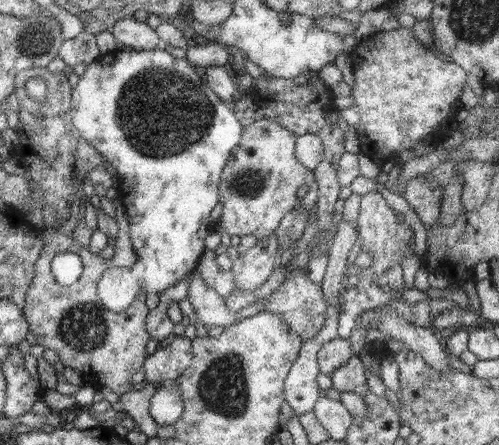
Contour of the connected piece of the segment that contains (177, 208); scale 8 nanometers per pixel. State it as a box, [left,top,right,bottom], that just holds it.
[70,46,244,313]

